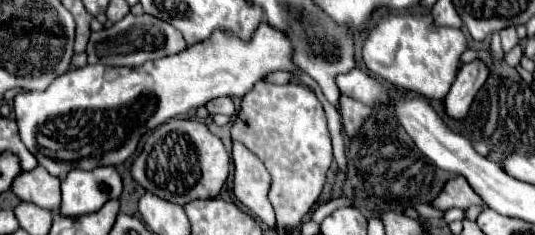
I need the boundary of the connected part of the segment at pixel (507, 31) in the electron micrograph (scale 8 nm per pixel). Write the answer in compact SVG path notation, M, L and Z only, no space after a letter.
M508 26L500 32L501 45L504 52L512 50L516 44L518 44L518 34L516 34L516 28L514 26Z

